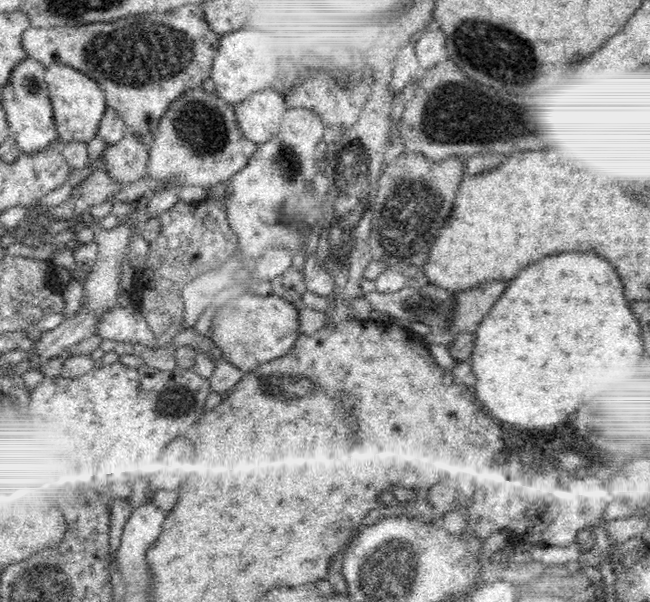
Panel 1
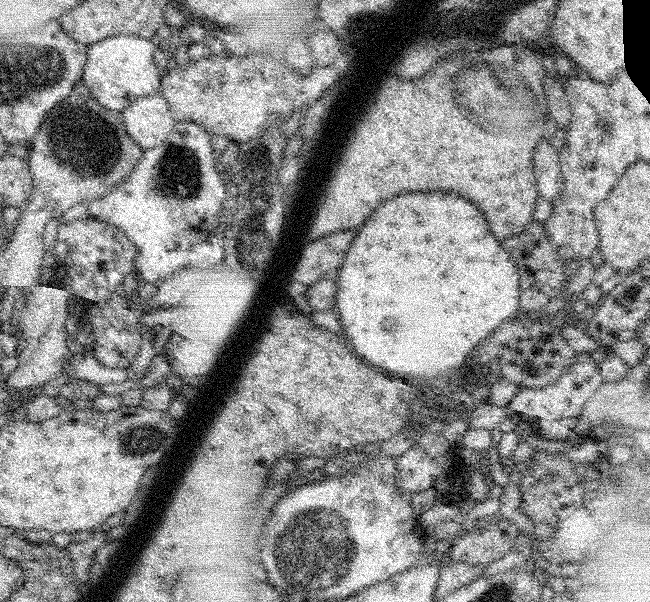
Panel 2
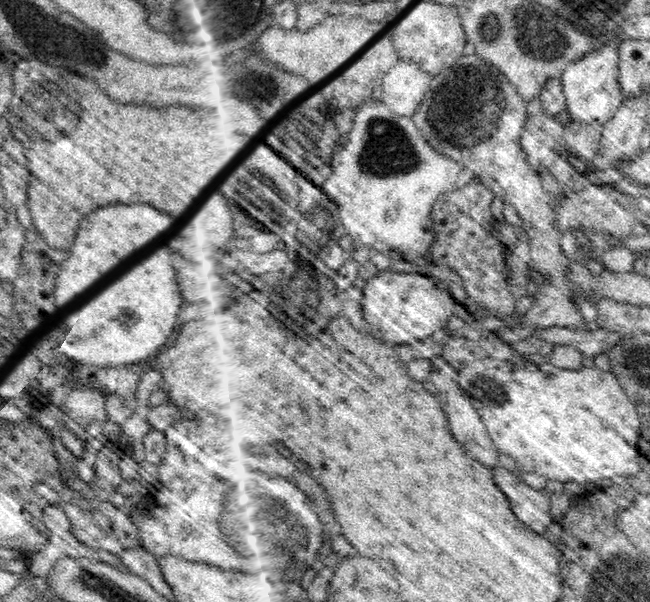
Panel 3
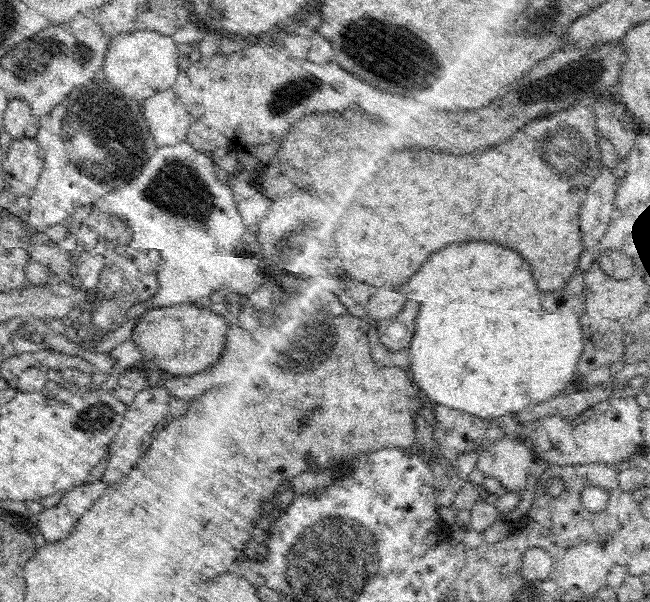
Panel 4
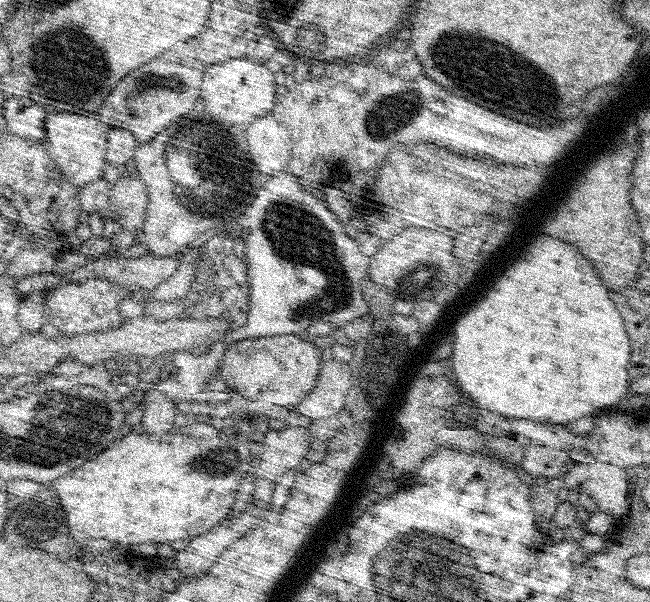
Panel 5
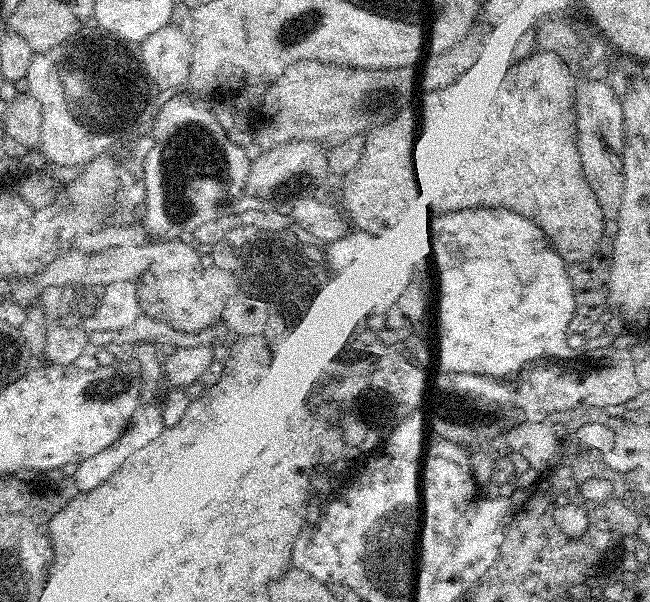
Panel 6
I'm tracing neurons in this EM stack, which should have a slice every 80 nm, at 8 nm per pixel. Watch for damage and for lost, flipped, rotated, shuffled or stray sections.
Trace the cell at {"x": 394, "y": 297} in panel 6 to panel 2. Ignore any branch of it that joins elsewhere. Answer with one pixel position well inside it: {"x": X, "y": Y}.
{"x": 317, "y": 258}

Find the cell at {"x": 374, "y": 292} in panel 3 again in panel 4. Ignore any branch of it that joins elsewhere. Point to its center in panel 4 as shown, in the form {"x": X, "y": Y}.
{"x": 182, "y": 340}

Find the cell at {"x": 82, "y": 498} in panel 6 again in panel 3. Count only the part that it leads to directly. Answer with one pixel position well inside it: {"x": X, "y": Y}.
{"x": 377, "y": 442}

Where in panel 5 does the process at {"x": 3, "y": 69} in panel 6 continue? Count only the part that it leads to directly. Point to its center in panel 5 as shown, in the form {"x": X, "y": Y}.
{"x": 121, "y": 142}

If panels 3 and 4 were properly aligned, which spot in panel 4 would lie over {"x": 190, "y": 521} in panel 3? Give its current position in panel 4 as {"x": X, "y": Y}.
{"x": 402, "y": 562}

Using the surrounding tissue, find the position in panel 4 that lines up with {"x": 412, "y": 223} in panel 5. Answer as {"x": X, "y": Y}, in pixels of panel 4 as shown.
{"x": 290, "y": 197}

